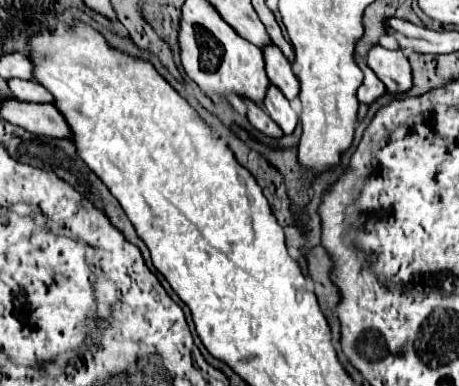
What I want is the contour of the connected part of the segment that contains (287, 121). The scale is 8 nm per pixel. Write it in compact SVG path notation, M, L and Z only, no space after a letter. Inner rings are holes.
M269 85L267 95L265 95L265 101L263 101L263 107L269 113L269 117L277 125L281 125L283 133L293 133L293 129L299 123L299 115L291 109L289 99L275 85Z

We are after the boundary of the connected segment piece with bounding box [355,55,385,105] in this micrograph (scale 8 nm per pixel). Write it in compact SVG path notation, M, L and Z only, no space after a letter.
M355 55L355 61L357 61L359 69L363 71L363 83L357 89L357 97L359 97L359 101L369 105L369 103L373 103L377 97L381 97L385 93L385 85L381 83L381 79L377 79L373 69L369 69L369 65L359 55Z

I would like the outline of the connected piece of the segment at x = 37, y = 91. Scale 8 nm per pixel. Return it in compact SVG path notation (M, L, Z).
M9 79L9 89L19 101L31 101L31 103L53 103L53 95L49 97L49 91L41 87L37 81L27 81L27 79Z

